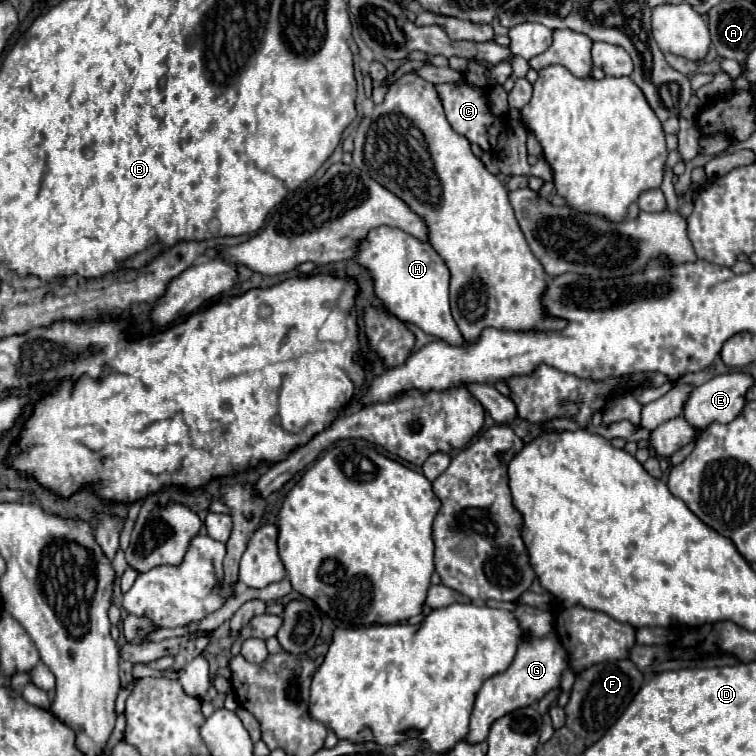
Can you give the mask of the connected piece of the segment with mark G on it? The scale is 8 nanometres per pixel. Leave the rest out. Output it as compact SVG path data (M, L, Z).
M555 634L545 636L545 638L531 638L531 640L525 640L523 644L519 644L511 666L505 672L495 674L489 680L485 680L485 684L481 686L477 700L475 700L473 714L471 714L471 728L465 738L467 744L483 742L487 738L491 724L497 718L501 718L517 708L537 704L547 692L551 692L553 688L559 686L559 678L565 668L567 668L567 652Z

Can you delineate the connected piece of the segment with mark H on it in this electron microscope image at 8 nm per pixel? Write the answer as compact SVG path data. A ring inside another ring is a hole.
M379 226L361 244L357 262L371 272L375 294L393 316L417 324L423 332L447 340L447 344L467 344L449 310L449 270L429 244L399 228Z

